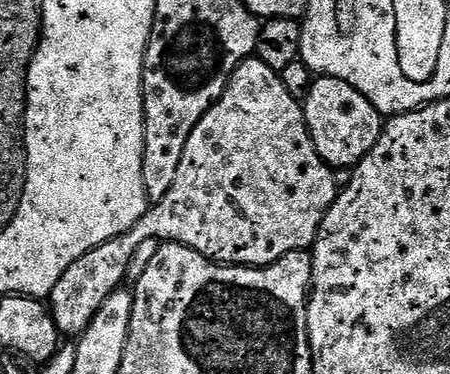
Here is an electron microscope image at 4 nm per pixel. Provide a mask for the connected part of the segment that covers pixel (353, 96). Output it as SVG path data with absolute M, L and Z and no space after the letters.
M324 76L314 77L311 92L304 100L305 123L311 140L324 162L334 168L352 168L375 144L381 135L382 115L351 84Z

